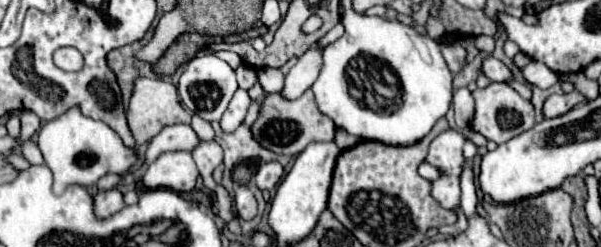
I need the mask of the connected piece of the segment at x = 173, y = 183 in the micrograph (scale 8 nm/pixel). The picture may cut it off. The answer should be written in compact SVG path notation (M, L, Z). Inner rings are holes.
M163 152L151 162L143 174L147 188L169 188L175 192L191 192L199 178L199 170L191 152Z

